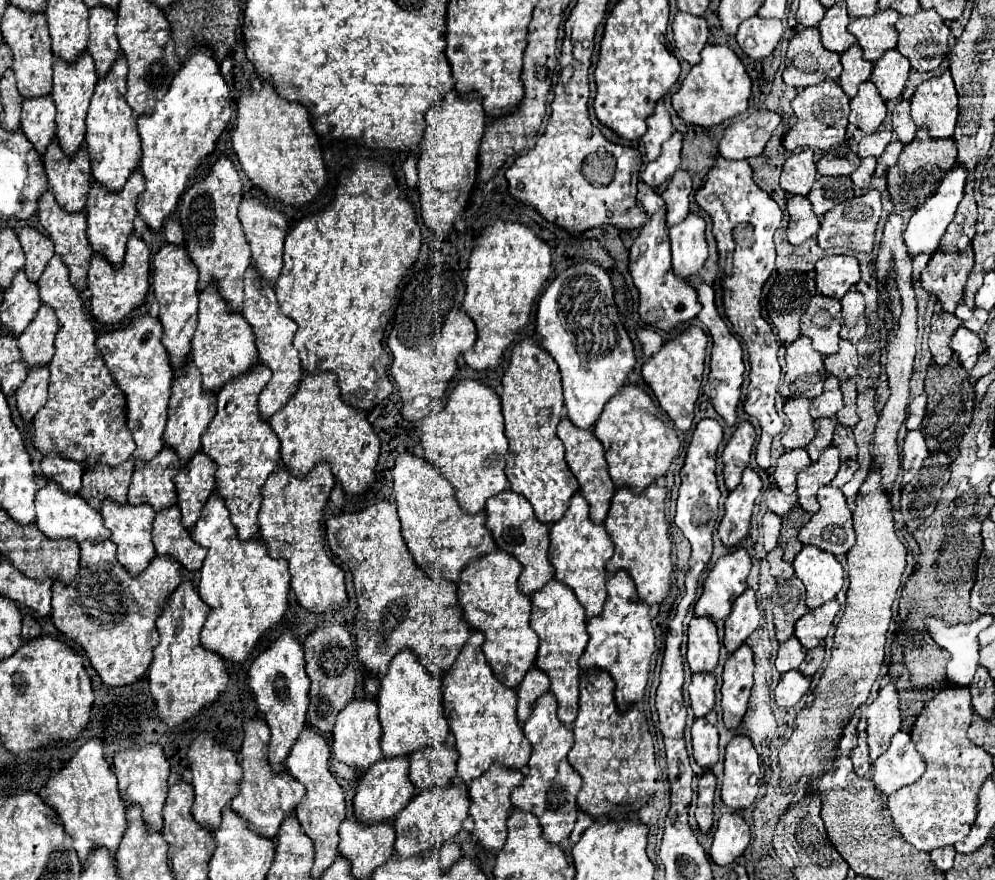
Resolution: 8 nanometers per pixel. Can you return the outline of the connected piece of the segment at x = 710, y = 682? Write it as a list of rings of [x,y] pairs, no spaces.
[[[692,674],[688,694],[694,718],[702,718],[714,708],[714,686],[716,680],[712,674]]]

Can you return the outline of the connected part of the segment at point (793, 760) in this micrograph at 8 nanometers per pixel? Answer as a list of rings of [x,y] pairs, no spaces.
[[[874,466],[870,468],[870,474],[856,496],[854,530],[856,546],[846,554],[850,578],[848,600],[834,632],[832,658],[826,664],[818,686],[814,688],[812,706],[806,706],[798,712],[794,734],[780,750],[784,788],[794,786],[800,776],[818,778],[832,768],[842,730],[856,708],[868,700],[870,688],[876,682],[884,662],[884,644],[892,616],[892,602],[906,568],[906,548],[894,532],[890,496],[880,484],[880,474]]]

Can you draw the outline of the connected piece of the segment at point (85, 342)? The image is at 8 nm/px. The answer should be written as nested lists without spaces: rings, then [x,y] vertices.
[[[54,256],[38,280],[40,300],[58,316],[56,354],[50,362],[48,402],[34,416],[34,448],[40,454],[62,454],[90,468],[94,462],[118,466],[130,460],[136,444],[126,426],[126,396],[96,350],[96,330],[88,320],[80,292],[68,280],[66,264]]]

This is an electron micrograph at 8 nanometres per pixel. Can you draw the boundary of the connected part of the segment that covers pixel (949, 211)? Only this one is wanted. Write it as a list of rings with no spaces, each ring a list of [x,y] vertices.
[[[954,164],[954,168],[944,176],[944,180],[938,186],[938,190],[934,192],[934,196],[930,196],[924,202],[924,206],[920,206],[920,210],[912,214],[912,218],[906,226],[906,232],[904,232],[904,240],[910,250],[910,256],[920,254],[920,252],[928,252],[928,250],[934,252],[940,246],[940,240],[942,240],[948,224],[952,222],[956,208],[964,196],[964,184],[966,184],[966,170],[960,164]]]

